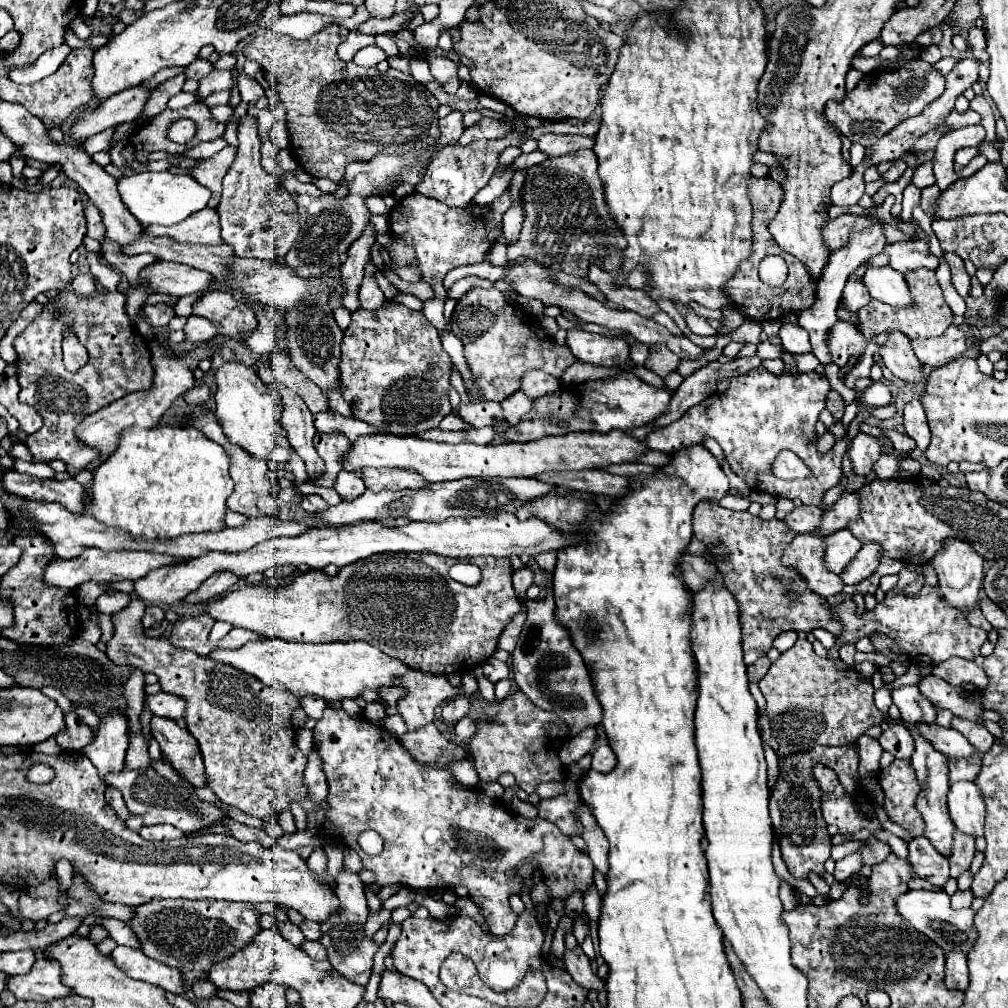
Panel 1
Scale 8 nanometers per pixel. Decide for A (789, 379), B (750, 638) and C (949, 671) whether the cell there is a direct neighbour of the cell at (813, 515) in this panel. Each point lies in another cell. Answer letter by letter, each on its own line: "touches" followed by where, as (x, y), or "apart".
A: touches (811, 505)
B: touches (789, 527)
C: apart

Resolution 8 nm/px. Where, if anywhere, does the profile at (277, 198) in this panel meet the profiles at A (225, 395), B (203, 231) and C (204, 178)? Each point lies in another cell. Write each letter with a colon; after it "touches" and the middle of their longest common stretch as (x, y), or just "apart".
A: apart
B: touches (219, 224)
C: touches (224, 177)

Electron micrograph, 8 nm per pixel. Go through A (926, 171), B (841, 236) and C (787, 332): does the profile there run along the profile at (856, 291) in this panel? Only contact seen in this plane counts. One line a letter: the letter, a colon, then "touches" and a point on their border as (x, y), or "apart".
A: apart
B: apart
C: apart

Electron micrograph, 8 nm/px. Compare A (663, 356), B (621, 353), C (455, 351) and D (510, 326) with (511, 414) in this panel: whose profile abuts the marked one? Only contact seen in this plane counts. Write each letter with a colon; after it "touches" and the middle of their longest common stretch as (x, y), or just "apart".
A: apart
B: apart
C: apart
D: touches (509, 396)

